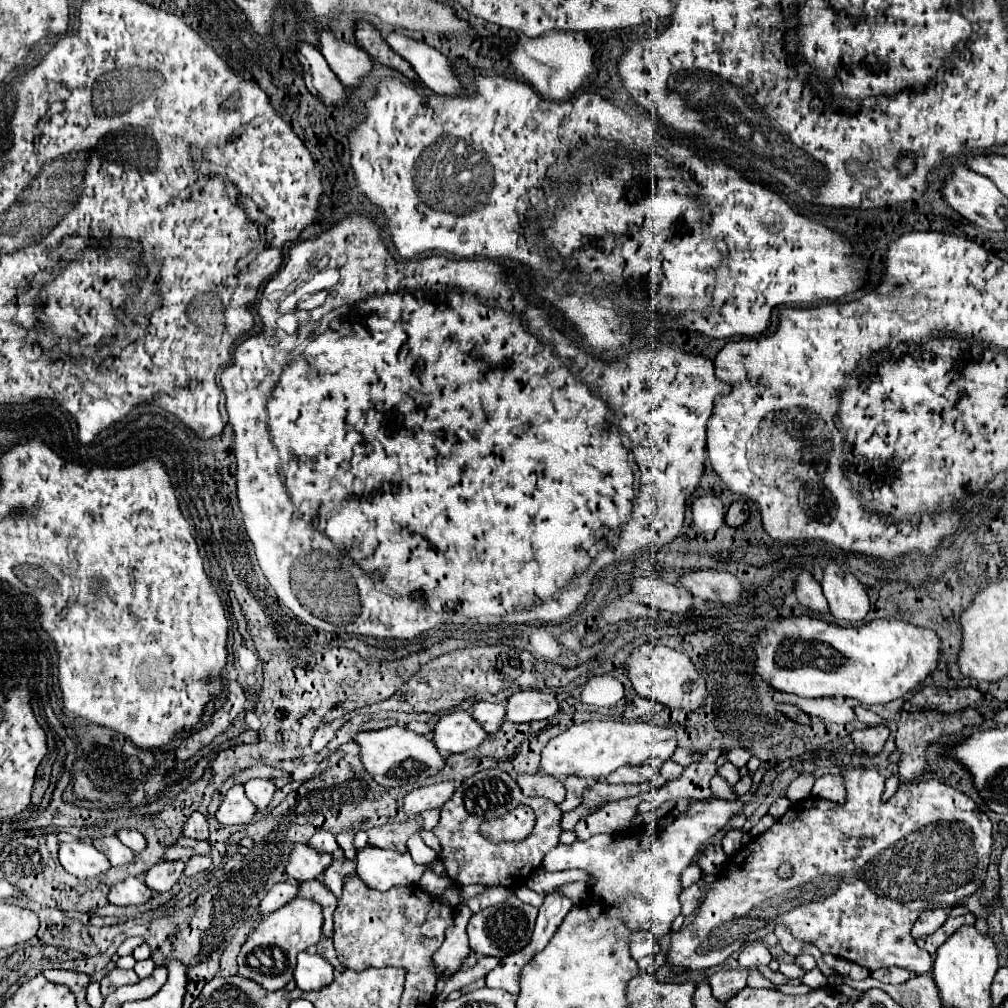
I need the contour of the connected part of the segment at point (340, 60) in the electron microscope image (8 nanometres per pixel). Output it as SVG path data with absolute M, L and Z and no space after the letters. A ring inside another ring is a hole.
M328 30L320 32L320 44L328 66L346 88L360 88L362 78L368 78L370 70L374 70L374 58L368 52L360 46L338 42Z

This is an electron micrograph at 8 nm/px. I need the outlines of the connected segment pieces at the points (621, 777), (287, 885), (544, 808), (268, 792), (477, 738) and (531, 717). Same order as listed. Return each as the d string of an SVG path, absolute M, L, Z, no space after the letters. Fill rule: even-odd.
M620 766L608 776L610 784L644 784L652 782L656 772L650 766Z
M282 882L282 884L276 884L268 894L266 898L260 902L260 916L266 916L274 910L278 910L280 906L288 904L290 900L294 900L300 892L300 884L298 882Z
M484 770L460 784L454 796L442 806L440 822L432 828L432 832L440 840L440 860L452 882L456 882L458 886L482 884L486 888L516 888L522 882L526 882L526 878L542 866L544 856L554 846L558 846L562 834L560 818L562 812L554 802L546 798L524 798L512 776L508 776L502 770ZM518 806L530 806L536 814L536 824L528 838L516 842L492 842L488 836L480 832L482 822L500 818Z
M258 778L248 780L244 784L244 788L246 788L246 796L254 802L254 806L258 810L266 810L274 798L274 792L276 792L276 786L272 780L258 780Z
M458 710L440 718L438 726L434 728L432 740L436 742L442 756L450 756L478 748L480 744L490 740L490 734L472 718L470 712Z
M522 690L508 698L506 720L510 722L534 722L552 718L560 712L556 694L540 690Z

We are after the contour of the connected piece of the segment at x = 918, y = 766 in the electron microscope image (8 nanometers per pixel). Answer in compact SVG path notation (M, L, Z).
M966 708L962 712L956 714L944 714L944 712L936 712L936 710L926 710L926 712L900 712L900 718L896 720L898 730L896 730L896 748L902 752L902 760L898 764L898 776L902 782L912 782L916 778L922 778L928 774L928 762L926 762L926 750L932 742L936 742L940 736L944 734L958 734L960 730L964 730L964 726L980 726L984 724L984 716L974 710L974 708Z

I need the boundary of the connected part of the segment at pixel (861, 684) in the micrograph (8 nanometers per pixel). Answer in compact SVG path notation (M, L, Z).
M790 616L780 622L770 622L764 632L756 636L754 650L758 654L756 672L770 682L780 692L790 692L802 698L828 698L844 696L854 698L866 706L888 704L896 698L902 698L906 692L922 684L936 668L940 658L942 640L930 628L912 626L900 620L872 620L858 628L832 626L818 618L808 616Z

